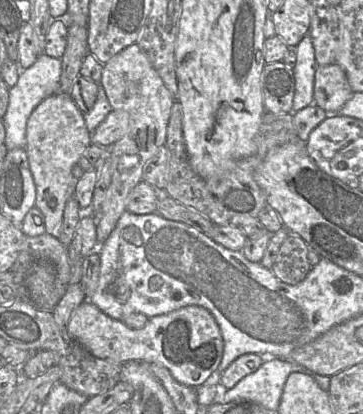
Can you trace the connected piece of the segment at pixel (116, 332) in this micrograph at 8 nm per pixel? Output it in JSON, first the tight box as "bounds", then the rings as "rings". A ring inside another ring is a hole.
{"bounds":[67,299,224,388],"rings":[[[86,299],[71,316],[67,331],[75,341],[97,358],[116,364],[129,361],[160,364],[166,367],[179,383],[193,388],[203,385],[218,368],[224,351],[222,334],[215,318],[207,309],[196,305],[152,317],[142,329],[131,329],[122,321],[109,317]],[[194,372],[199,372],[198,379],[193,378]]]}

